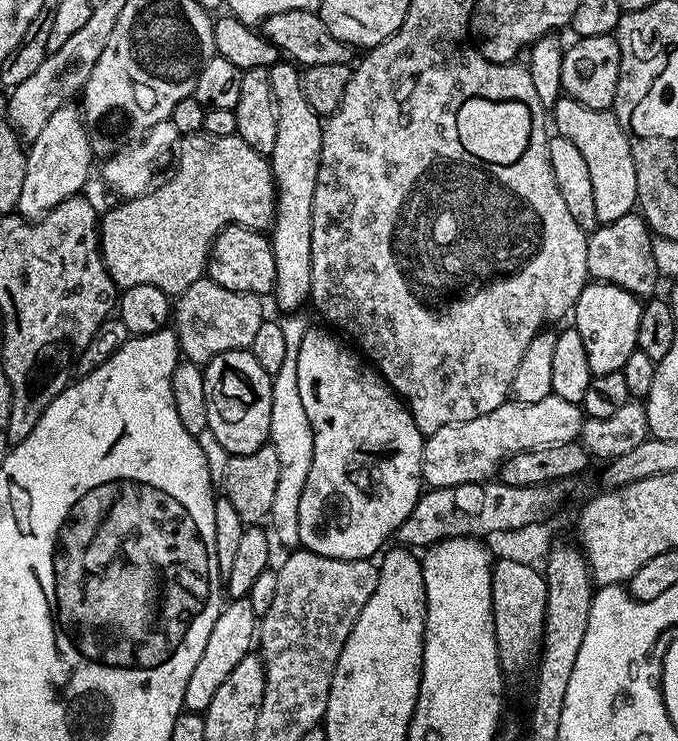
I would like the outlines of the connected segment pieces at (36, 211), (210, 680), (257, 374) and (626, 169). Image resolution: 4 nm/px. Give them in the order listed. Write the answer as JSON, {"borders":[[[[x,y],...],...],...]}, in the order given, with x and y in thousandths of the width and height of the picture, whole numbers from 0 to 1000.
{"borders":[[[[102,138],[80,148],[74,165],[62,170],[62,181],[40,196],[38,240],[32,240],[32,262],[24,274],[24,286],[37,297],[60,297],[69,286],[80,283],[80,278],[97,273],[97,267],[125,258],[124,247],[130,243],[139,212],[119,147],[109,142]]],[[[338,808],[326,819],[322,829],[322,839],[316,839],[316,850],[310,850],[310,862],[304,865],[304,877],[298,877],[298,888],[292,888],[292,899],[286,899],[280,910],[280,920],[274,920],[274,937],[271,938],[271,954],[280,961],[299,964],[310,953],[316,935],[322,926],[339,915],[339,904],[357,893],[375,874],[375,865],[381,858],[381,834],[369,818],[369,812]]],[[[341,470],[314,480],[299,493],[299,499],[307,582],[327,596],[336,614],[375,613],[375,607],[397,598],[403,509],[381,494],[381,483],[375,483],[370,474]]],[[[827,128],[820,142],[811,147],[811,157],[817,163],[819,177],[827,184],[841,186],[841,192],[853,197],[858,213],[864,213],[864,224],[870,224],[875,243],[882,246],[886,255],[903,252],[906,258],[914,259],[925,248],[928,252],[937,244],[938,225],[932,198],[912,165],[907,150],[870,148],[870,143],[858,143],[858,138]]]]}

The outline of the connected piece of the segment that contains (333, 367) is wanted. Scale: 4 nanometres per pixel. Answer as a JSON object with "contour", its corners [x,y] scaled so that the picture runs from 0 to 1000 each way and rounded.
{"contour":[[[482,441],[478,443],[456,445],[454,480],[451,475],[451,489],[444,490],[440,499],[440,532],[445,537],[445,549],[451,553],[451,564],[457,564],[457,575],[463,586],[463,618],[457,623],[457,640],[451,640],[451,656],[445,656],[445,677],[440,680],[440,721],[444,735],[453,744],[466,745],[471,750],[494,756],[541,756],[553,752],[553,745],[559,746],[583,725],[587,710],[593,710],[593,704],[599,704],[599,699],[605,699],[605,688],[611,688],[617,672],[622,668],[625,645],[622,640],[622,607],[628,588],[627,584],[617,580],[611,564],[602,557],[602,547],[584,533],[581,525],[555,501],[553,495],[532,484],[500,452],[491,451]]]}

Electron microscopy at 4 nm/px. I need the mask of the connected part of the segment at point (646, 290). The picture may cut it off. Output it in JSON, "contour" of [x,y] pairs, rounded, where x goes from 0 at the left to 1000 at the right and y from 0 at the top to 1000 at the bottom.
{"contour":[[[932,286],[898,302],[886,301],[870,314],[864,332],[864,359],[875,379],[904,383],[940,402],[956,402],[966,395],[962,393],[966,391],[968,382],[975,382],[976,374],[965,354],[963,314],[948,291]]]}

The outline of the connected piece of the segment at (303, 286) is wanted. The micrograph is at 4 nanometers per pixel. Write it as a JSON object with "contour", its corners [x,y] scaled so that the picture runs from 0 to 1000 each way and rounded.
{"contour":[[[409,84],[395,99],[410,159],[404,202],[398,206],[401,238],[407,242],[407,289],[398,308],[407,366],[404,401],[416,420],[431,421],[451,410],[460,397],[460,269],[478,175],[475,158],[445,127],[444,93],[431,84]]]}

